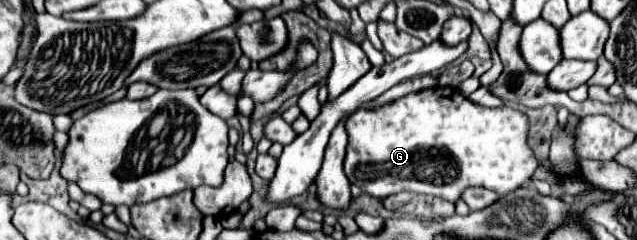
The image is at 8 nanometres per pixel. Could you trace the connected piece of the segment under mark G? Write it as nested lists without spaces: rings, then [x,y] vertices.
[[[433,87],[433,91],[405,95],[405,99],[391,103],[389,107],[381,107],[377,111],[359,109],[349,115],[347,133],[349,145],[345,157],[345,175],[361,191],[377,199],[385,199],[387,195],[399,191],[413,191],[435,195],[447,201],[457,201],[465,187],[485,187],[495,191],[497,195],[507,195],[509,191],[527,185],[539,165],[527,145],[527,115],[507,105],[495,109],[475,105],[465,99],[461,91],[457,95],[457,91],[451,87]]]

